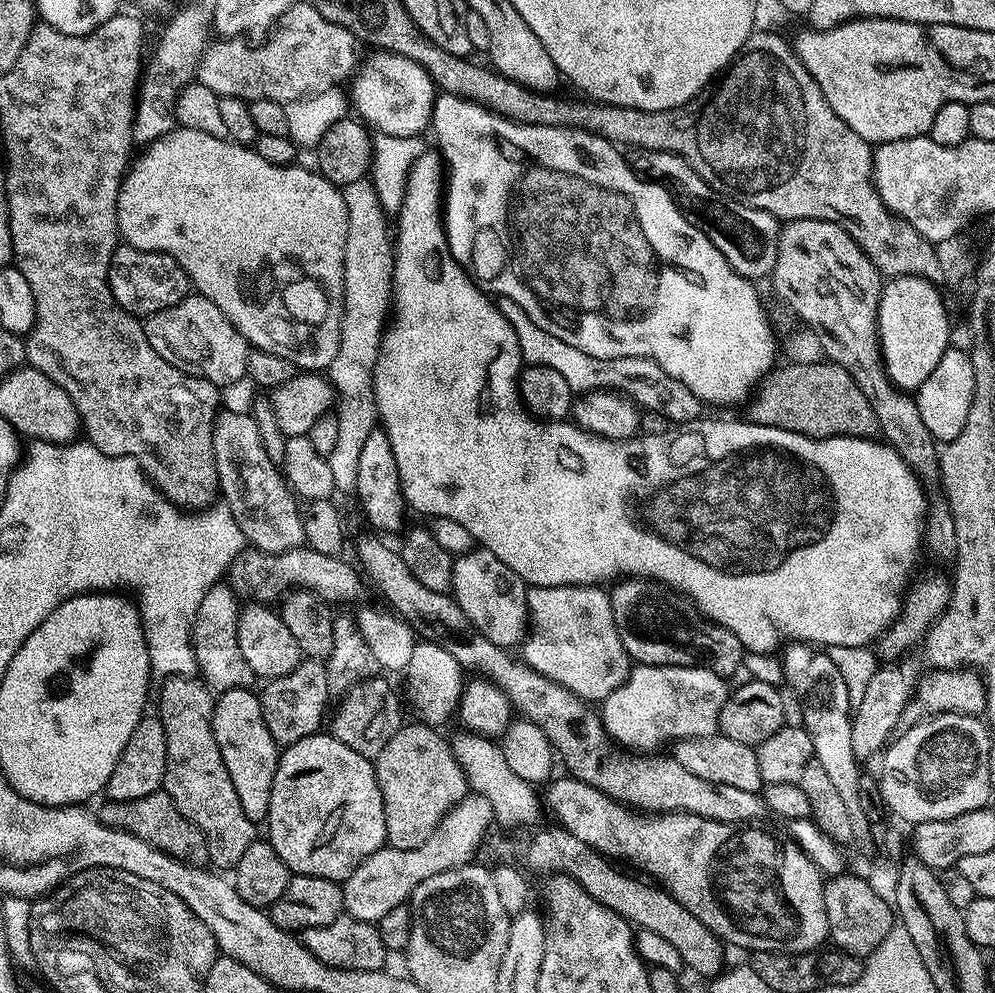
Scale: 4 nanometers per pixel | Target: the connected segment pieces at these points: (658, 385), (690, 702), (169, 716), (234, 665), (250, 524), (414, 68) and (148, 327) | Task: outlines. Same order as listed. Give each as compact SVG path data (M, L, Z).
M504 300L502 311L510 322L510 326L514 326L518 334L523 363L525 365L541 364L558 370L558 374L566 378L574 394L587 394L597 390L621 390L642 408L644 406L660 416L665 416L668 420L673 420L676 423L673 425L683 426L691 424L693 420L701 419L701 400L689 388L682 386L678 378L670 378L670 374L666 374L666 370L662 370L662 366L658 366L655 360L637 356L609 360L594 358L594 354L586 354L578 350L578 346L570 346L570 342L562 342L562 338L554 338L554 334L546 334L546 330L542 330L542 326L535 324L526 314L526 310L518 306L518 302Z
M636 664L626 682L602 701L604 709L599 709L598 715L609 737L628 750L656 750L667 740L679 742L715 736L720 726L720 711L730 695L730 688L724 684L727 684L725 677L705 668Z
M170 676L160 688L158 715L166 730L166 774L163 791L170 794L174 806L202 830L210 850L213 869L235 869L246 849L258 838L257 825L246 818L242 802L234 791L234 782L226 770L226 762L218 750L212 729L214 696L199 679L190 676Z
M227 583L215 584L206 598L202 598L196 624L192 627L192 647L196 650L199 675L203 683L217 693L231 688L252 688L258 680L250 666L246 666L246 658L242 658L242 646L238 646L238 622L242 608L236 603L238 597Z
M247 411L223 412L215 417L212 425L216 473L223 503L238 521L238 530L242 530L245 541L255 551L275 554L299 549L298 546L305 543L301 505L296 493L288 487L283 471L266 456L254 417Z
M377 51L369 64L361 63L351 81L350 102L369 129L386 136L420 136L429 131L438 89L418 62L390 51Z
M199 294L183 296L174 306L166 306L166 310L147 317L143 325L150 346L154 346L162 358L177 366L186 366L189 373L217 386L236 384L247 377L249 342L210 298Z

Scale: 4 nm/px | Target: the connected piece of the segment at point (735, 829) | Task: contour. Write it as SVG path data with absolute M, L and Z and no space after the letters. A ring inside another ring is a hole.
M564 774L561 780L553 779L546 789L548 793L543 793L543 803L547 811L549 808L556 815L555 823L559 827L601 854L629 860L664 879L671 896L695 918L700 919L721 941L749 948L748 952L753 954L760 951L813 952L828 940L825 877L792 839L783 835L775 836L770 829L760 828L764 826L756 822L747 826L723 824L689 812L661 812L643 816L624 807L602 790L568 774Z

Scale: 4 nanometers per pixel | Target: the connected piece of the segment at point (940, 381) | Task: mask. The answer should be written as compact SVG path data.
M950 346L944 351L942 358L938 358L938 366L930 370L930 378L926 378L926 382L922 382L922 386L914 392L918 414L922 414L923 425L936 442L945 445L954 438L958 438L958 434L962 434L970 418L975 389L976 375L971 355L965 349L963 352L956 346Z

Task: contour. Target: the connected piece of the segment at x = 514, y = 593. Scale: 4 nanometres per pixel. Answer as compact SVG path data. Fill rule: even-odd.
M476 546L472 551L463 556L455 557L452 561L454 566L454 578L452 579L451 595L456 597L458 606L470 618L472 625L480 631L490 642L494 642L499 648L515 649L523 641L526 629L529 627L528 618L528 588L521 576L514 574L506 562L494 558L485 548Z

